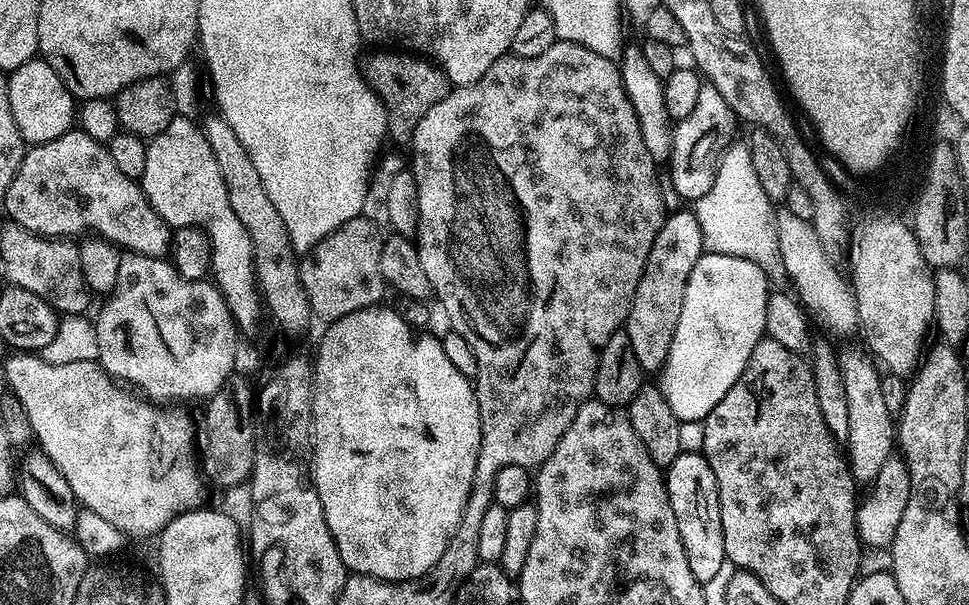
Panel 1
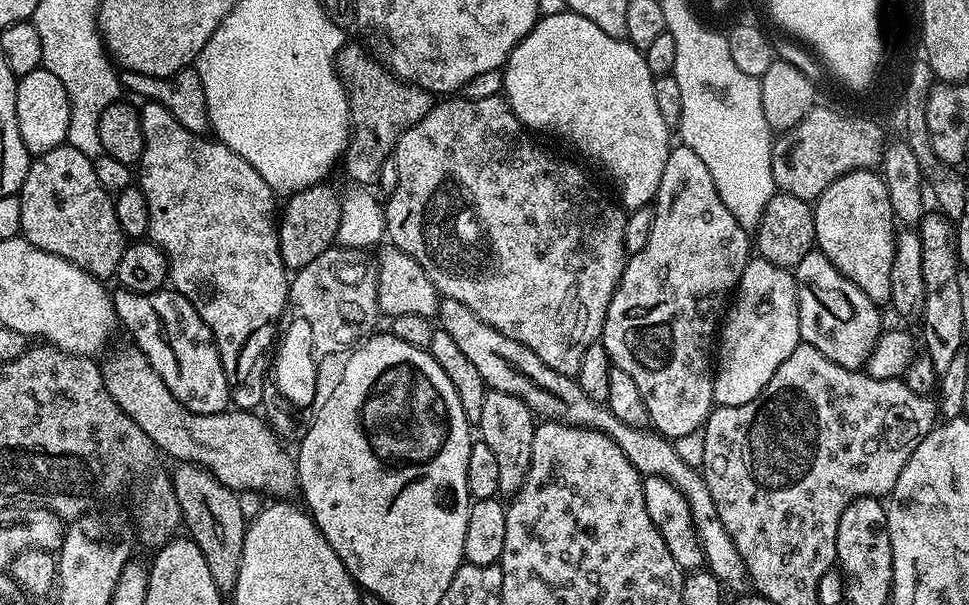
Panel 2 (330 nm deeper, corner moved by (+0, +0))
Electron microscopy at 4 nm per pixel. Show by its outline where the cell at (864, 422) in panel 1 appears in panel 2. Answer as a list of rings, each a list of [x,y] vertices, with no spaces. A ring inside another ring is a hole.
[[[818,250],[810,251],[802,262],[794,270],[796,277],[796,293],[798,294],[798,322],[800,323],[800,339],[803,343],[814,346],[814,350],[822,350],[830,362],[838,362],[843,368],[863,369],[867,365],[870,354],[876,345],[876,339],[880,337],[880,314],[881,309],[850,278],[846,278]]]

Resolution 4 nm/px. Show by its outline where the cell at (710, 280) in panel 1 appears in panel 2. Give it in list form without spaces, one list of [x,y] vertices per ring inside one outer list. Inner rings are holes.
[[[759,258],[749,259],[718,328],[718,355],[714,360],[712,378],[713,401],[719,407],[725,408],[742,406],[742,402],[758,398],[758,394],[762,394],[762,386],[766,386],[766,382],[774,378],[774,370],[778,370],[778,366],[782,366],[782,362],[786,362],[786,358],[794,354],[801,342],[795,275],[782,266],[774,266],[774,262],[766,262]]]

